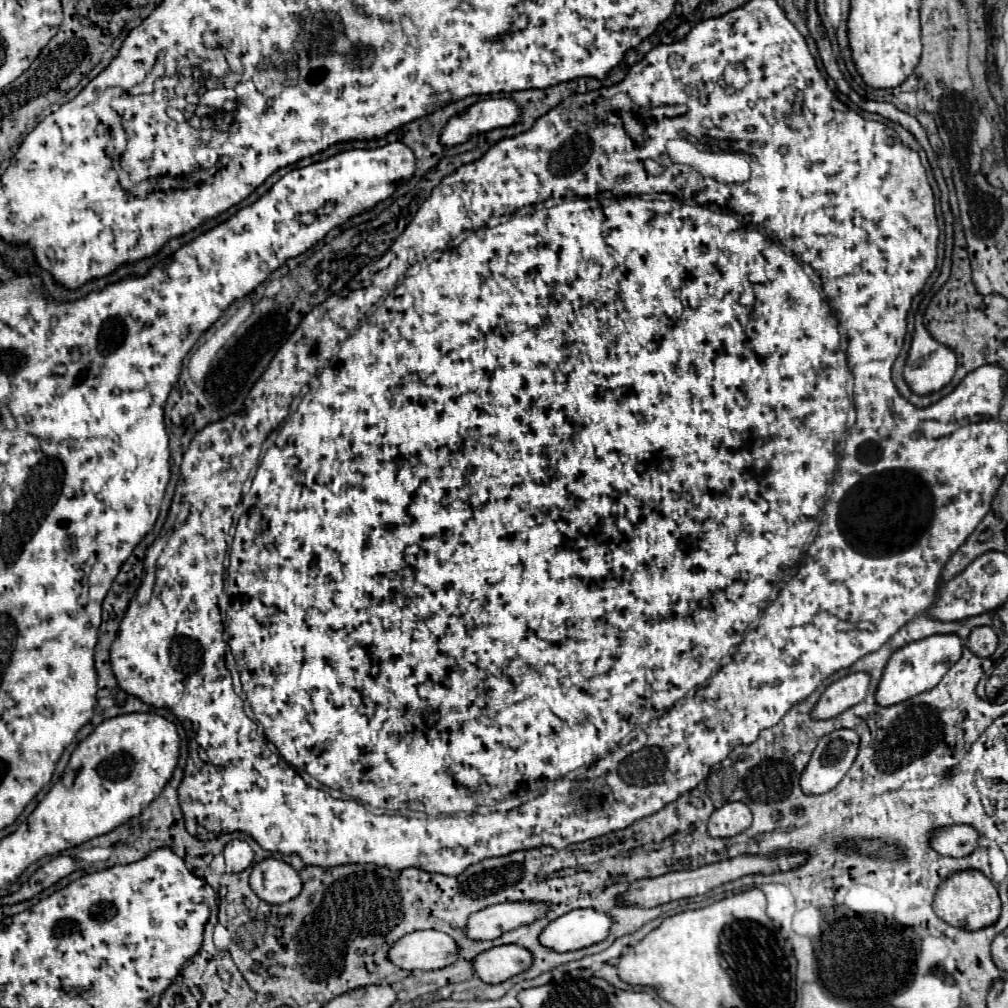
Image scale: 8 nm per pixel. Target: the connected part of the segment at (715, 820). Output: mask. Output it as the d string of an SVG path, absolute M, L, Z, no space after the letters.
M727 802L717 808L709 822L707 830L713 838L731 838L751 826L751 812L743 802Z

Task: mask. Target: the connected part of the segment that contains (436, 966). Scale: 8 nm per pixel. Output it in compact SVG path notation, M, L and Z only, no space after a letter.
M423 930L401 938L389 950L389 958L405 970L441 970L457 962L459 946L445 932Z

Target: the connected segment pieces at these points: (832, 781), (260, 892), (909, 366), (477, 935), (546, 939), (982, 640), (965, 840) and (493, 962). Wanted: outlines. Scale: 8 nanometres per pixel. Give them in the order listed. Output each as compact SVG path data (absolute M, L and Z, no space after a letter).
M835 730L819 738L809 764L801 772L799 786L805 794L825 794L835 788L851 768L859 750L855 730Z
M267 858L253 866L249 876L251 890L267 904L285 904L301 892L299 874L283 860Z
M917 320L909 356L903 368L903 378L915 394L929 394L941 390L955 374L955 352L939 344L925 326Z
M503 902L475 912L467 922L471 940L493 940L525 924L533 924L549 912L547 902Z
M593 908L573 910L553 922L541 932L541 944L557 952L569 952L603 942L609 936L613 918Z
M991 626L973 628L969 634L969 650L981 658L989 658L997 648L997 634Z
M949 826L933 832L933 848L943 856L969 856L981 834L973 826Z
M517 944L491 948L479 954L477 962L473 962L475 974L479 974L479 978L487 984L505 982L511 976L529 970L531 964L533 964L533 954L527 948Z

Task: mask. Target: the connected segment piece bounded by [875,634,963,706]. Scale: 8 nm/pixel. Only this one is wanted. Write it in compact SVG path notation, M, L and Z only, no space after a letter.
M937 634L937 636L929 636L899 648L885 666L883 678L875 694L877 702L881 706L891 706L931 690L933 686L939 684L939 680L947 674L947 670L961 658L961 650L963 650L963 644L957 634Z

